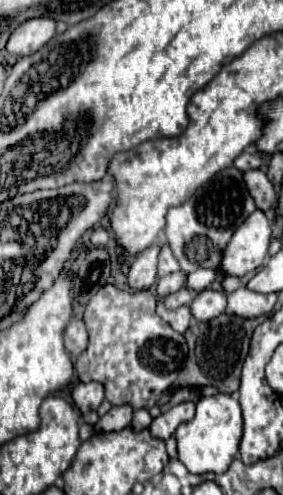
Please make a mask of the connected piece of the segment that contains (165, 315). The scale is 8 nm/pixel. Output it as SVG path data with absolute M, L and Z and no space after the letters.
M158 301L156 313L158 313L166 323L170 323L172 329L178 329L178 333L184 333L184 331L190 327L190 321L192 321L192 313L190 313L190 307L188 307L188 305L170 311L170 309L166 309L166 307L162 305L162 301Z

